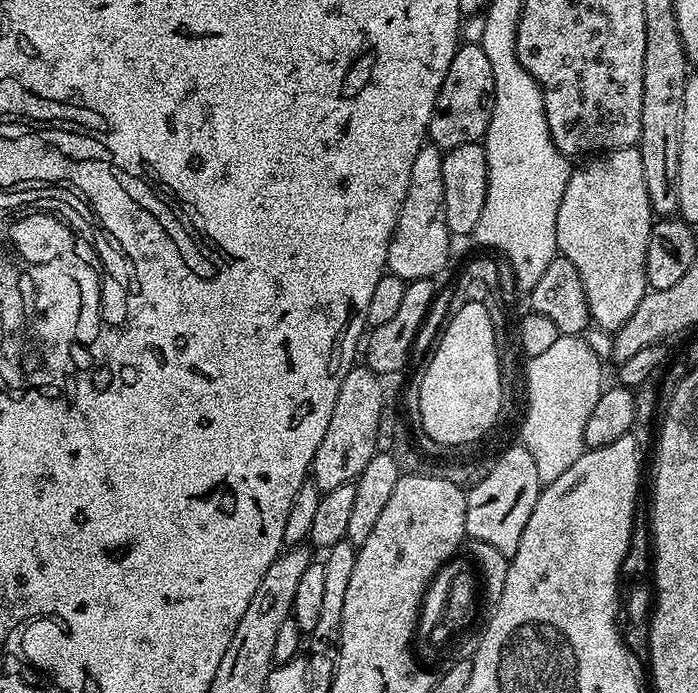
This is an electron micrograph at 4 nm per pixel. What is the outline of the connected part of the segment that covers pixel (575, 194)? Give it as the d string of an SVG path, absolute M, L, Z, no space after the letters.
M639 147L617 148L615 152L605 152L589 160L592 160L589 164L573 171L566 186L566 194L562 194L556 223L556 246L559 255L574 262L574 270L578 270L582 278L591 323L612 334L622 327L630 314L634 314L634 310L638 310L638 302L642 302L644 293L649 291L646 250L652 233L654 213L646 194L646 178L642 174Z

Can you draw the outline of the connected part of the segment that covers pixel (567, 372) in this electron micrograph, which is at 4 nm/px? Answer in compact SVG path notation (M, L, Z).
M583 335L559 336L543 354L531 357L528 363L528 409L524 412L524 425L520 428L519 443L534 458L534 467L538 470L541 485L554 482L554 478L562 478L574 462L586 451L584 435L586 422L590 418L590 410L598 402L602 391L600 384L600 356L584 341Z

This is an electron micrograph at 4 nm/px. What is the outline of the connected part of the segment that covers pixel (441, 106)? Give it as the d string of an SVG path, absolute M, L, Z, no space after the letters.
M461 43L450 62L450 70L446 70L436 108L428 123L427 139L441 150L483 141L495 101L494 70L490 67L490 58L486 58L486 50L479 44Z

